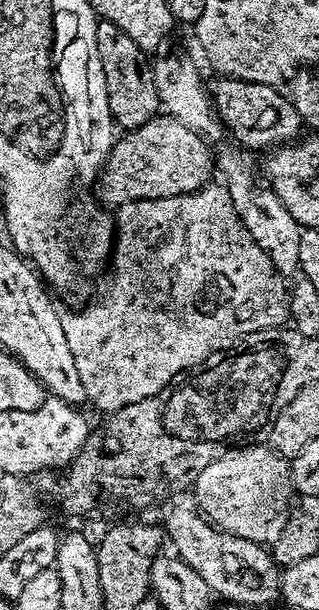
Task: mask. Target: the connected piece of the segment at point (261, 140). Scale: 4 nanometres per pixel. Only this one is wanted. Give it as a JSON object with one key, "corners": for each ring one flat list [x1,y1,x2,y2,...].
{"corners":[[216,78,210,84,216,115,230,136,232,134,238,143,245,144,248,148,264,148,263,150,283,146,301,135,301,109,285,93,284,97,280,90,271,84,255,84,231,78]]}

